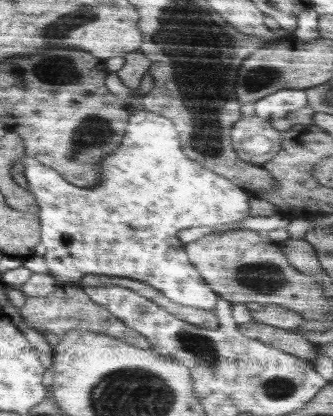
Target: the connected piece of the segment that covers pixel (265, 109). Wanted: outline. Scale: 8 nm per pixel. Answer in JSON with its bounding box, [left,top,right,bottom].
[253,89,308,122]

